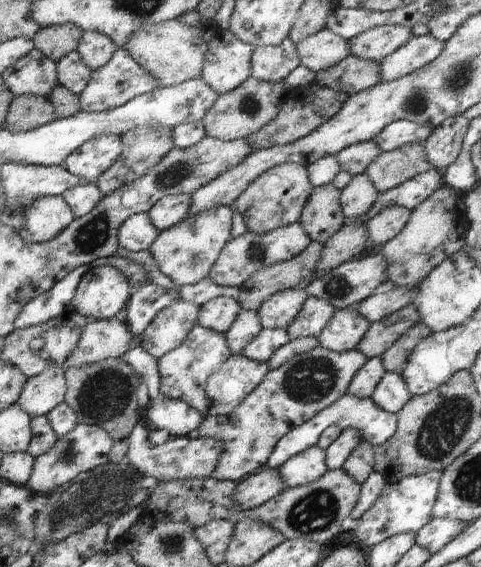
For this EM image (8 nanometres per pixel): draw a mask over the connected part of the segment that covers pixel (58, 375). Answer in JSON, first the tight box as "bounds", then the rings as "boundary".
{"bounds":[17,365,66,417],"boundary":[[[52,365],[26,379],[17,403],[31,417],[45,415],[65,402],[66,391],[65,370],[60,365]]]}

